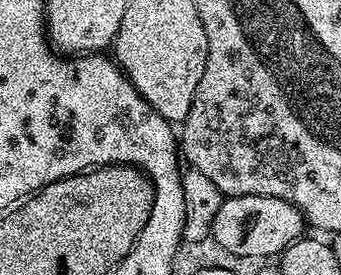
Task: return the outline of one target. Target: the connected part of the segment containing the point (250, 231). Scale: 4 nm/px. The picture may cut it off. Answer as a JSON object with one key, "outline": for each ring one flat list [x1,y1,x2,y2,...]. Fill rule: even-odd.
{"outline":[[229,196,212,223,211,239,232,256,279,257,295,240,305,235,306,221,293,204,269,196]]}

